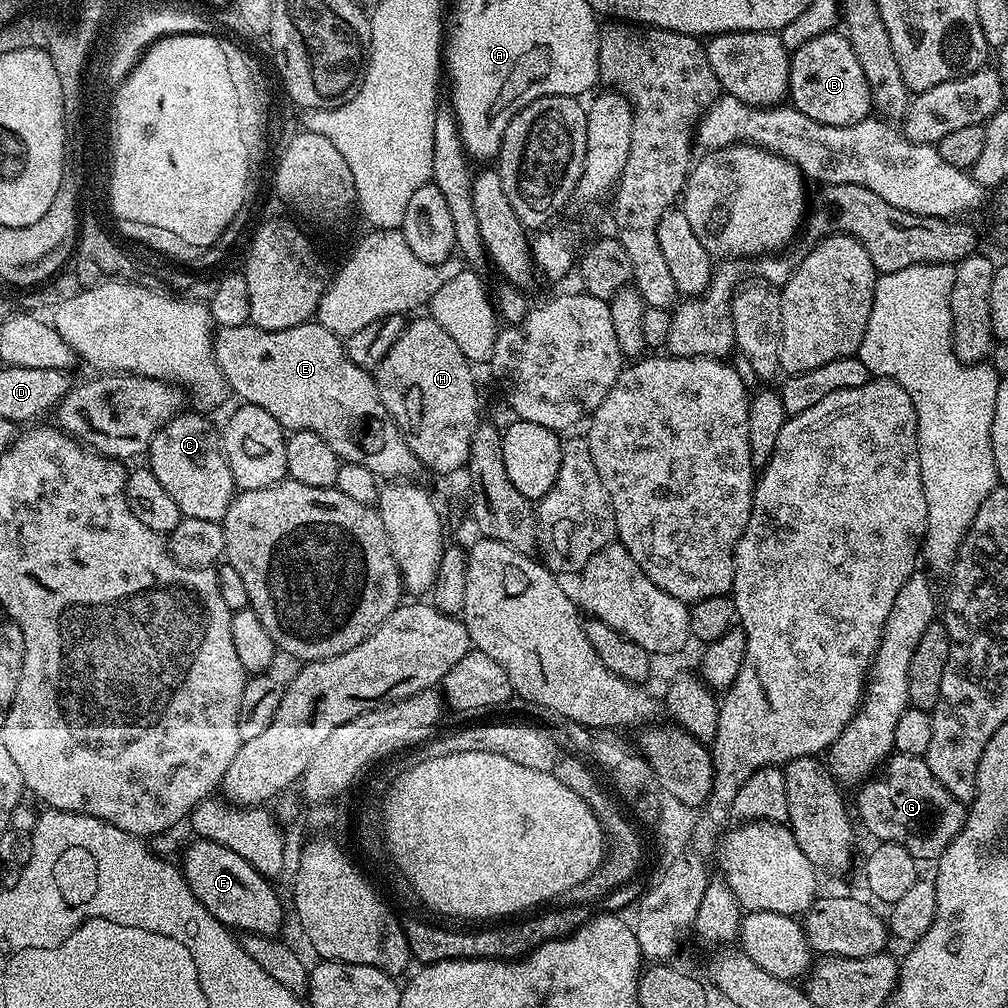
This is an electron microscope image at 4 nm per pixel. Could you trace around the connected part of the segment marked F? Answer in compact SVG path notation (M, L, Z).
M193 839L189 848L182 852L184 880L190 886L194 898L218 918L228 929L240 934L263 934L279 937L284 924L284 904L280 896L271 888L269 877L262 875L242 854L234 854L218 842Z

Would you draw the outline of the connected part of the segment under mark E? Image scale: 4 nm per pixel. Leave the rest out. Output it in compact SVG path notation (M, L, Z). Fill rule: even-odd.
M251 322L242 326L226 326L215 329L212 349L231 395L236 395L237 401L262 406L262 410L266 410L266 414L270 414L270 418L278 421L289 433L318 434L318 438L322 438L322 442L326 442L326 446L330 446L343 463L366 466L366 470L384 482L400 482L415 477L412 475L421 471L420 459L414 450L410 450L386 406L382 406L375 375L369 369L350 362L345 341L328 326L309 322L273 332L262 330Z

